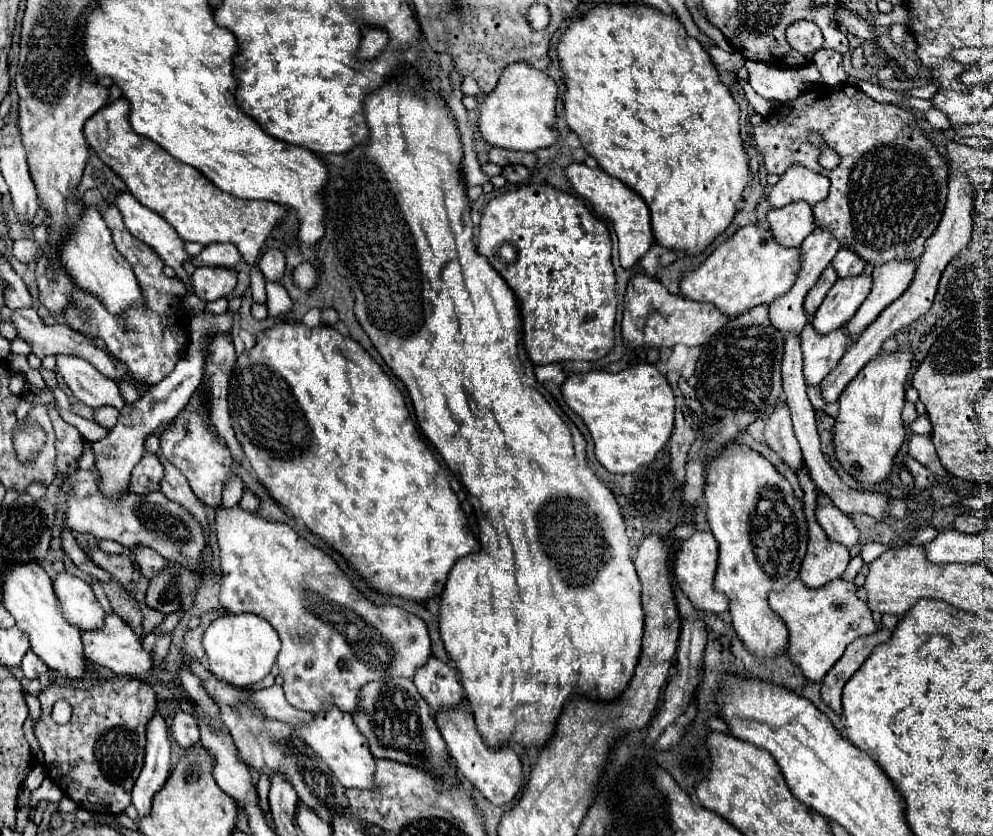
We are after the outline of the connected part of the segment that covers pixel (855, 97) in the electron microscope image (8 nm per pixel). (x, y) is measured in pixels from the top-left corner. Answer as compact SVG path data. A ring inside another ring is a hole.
M839 83L839 85L809 85L809 91L801 95L801 99L793 99L793 103L777 105L759 127L753 131L757 149L763 155L763 163L767 173L785 173L793 163L805 163L805 167L819 171L829 177L831 189L825 201L813 207L813 215L817 227L829 229L843 247L859 253L867 263L881 265L891 259L919 259L923 253L925 239L937 229L945 199L947 199L947 173L949 163L939 153L939 149L929 141L925 131L917 125L911 109L901 109L897 105L885 105L873 101L865 95L857 85ZM817 131L825 145L835 149L841 157L839 167L823 169L817 163L821 149L809 141L809 133Z

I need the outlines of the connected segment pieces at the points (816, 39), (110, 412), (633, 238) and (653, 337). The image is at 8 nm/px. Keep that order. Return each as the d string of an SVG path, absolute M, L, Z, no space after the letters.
M805 19L791 23L791 25L787 27L785 35L787 35L787 43L789 43L795 51L805 53L805 55L807 55L807 53L815 53L817 49L823 47L821 29L819 29L815 23L805 21Z
M101 407L95 411L97 423L103 425L105 429L111 429L117 423L117 415L119 415L119 411L115 407Z
M571 163L565 167L565 175L571 181L573 189L591 203L595 213L609 223L613 223L613 229L617 233L619 241L619 257L621 257L621 267L631 269L639 261L641 255L645 255L651 245L653 245L653 233L651 233L651 217L649 217L649 207L645 201L627 185L623 185L619 179L607 175L601 167L587 167L585 163Z
M635 273L625 291L625 311L623 311L623 339L627 345L651 345L651 347L673 347L683 343L687 347L703 345L715 335L731 317L721 315L711 303L687 301L683 295L669 293L659 279L645 273Z

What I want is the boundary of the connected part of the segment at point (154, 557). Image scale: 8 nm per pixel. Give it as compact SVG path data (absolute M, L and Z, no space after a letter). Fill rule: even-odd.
M135 547L131 549L131 553L137 555L137 563L141 567L141 573L151 579L155 573L159 571L165 571L165 567L169 567L169 561L163 559L161 555L157 555L153 549L147 549L147 547Z

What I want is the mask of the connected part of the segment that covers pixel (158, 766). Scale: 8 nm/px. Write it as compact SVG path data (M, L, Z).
M155 715L147 727L145 765L139 779L133 785L133 805L139 817L149 815L153 795L165 785L171 769L171 743L167 723L161 715Z

